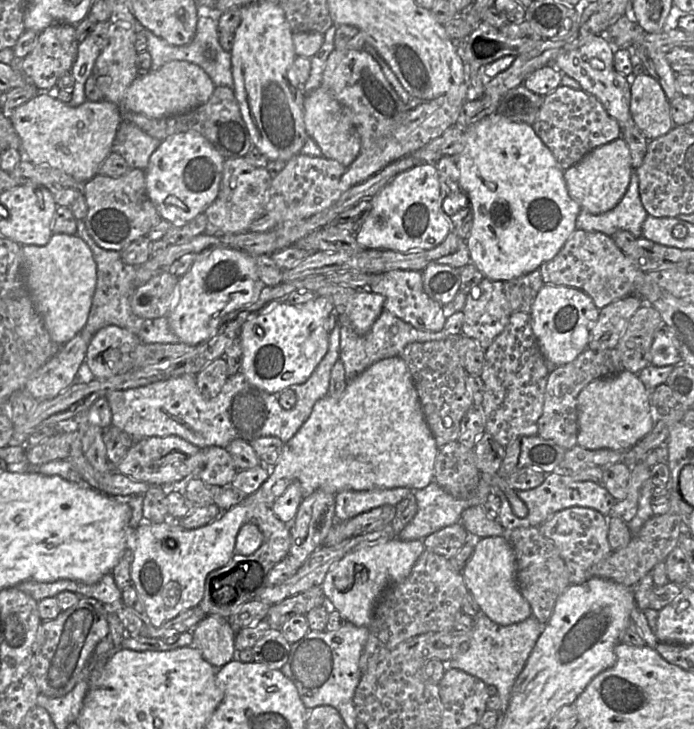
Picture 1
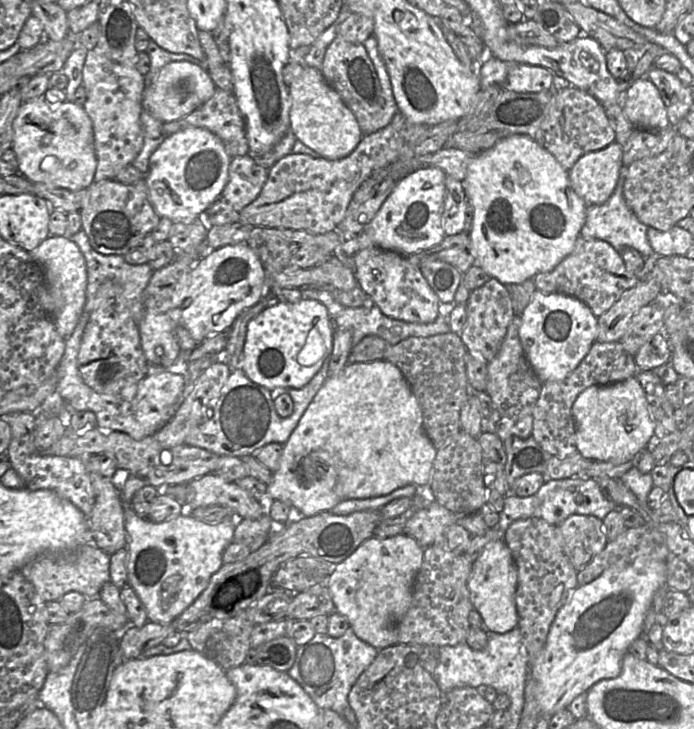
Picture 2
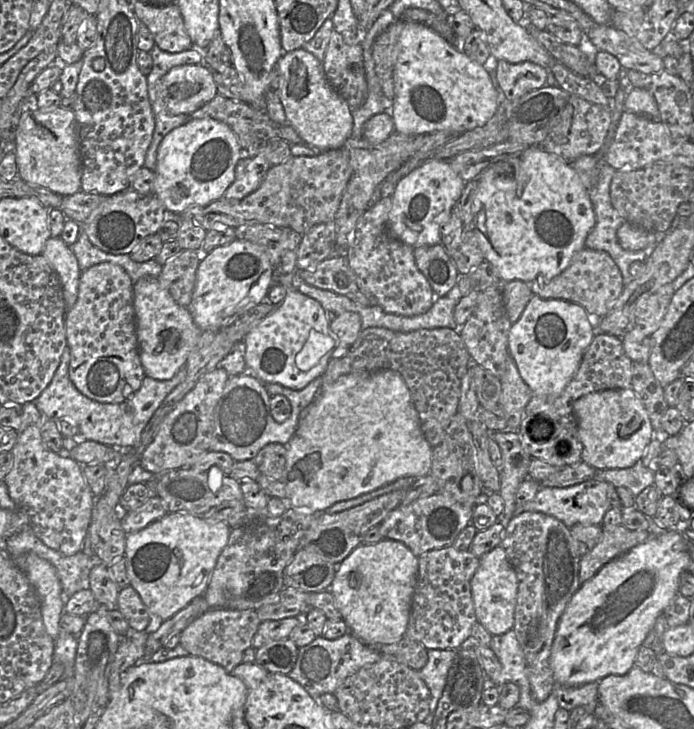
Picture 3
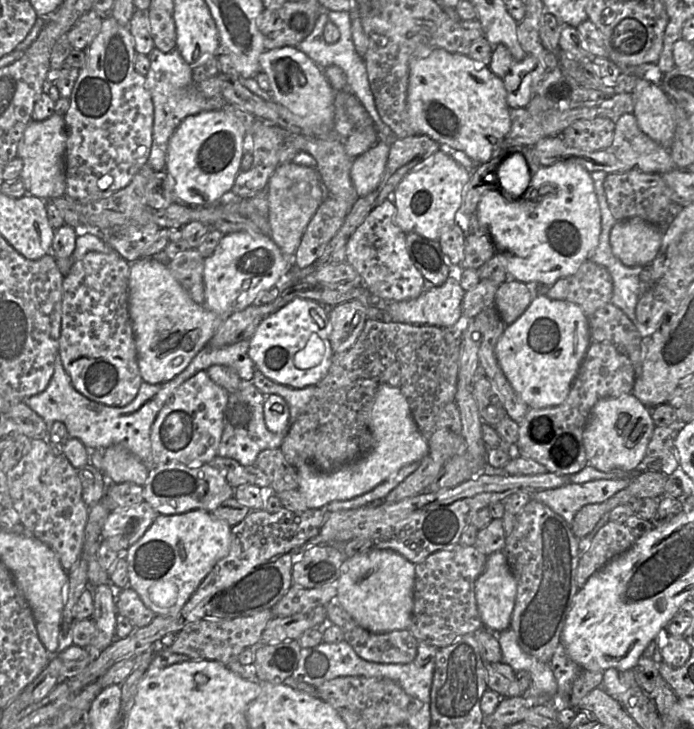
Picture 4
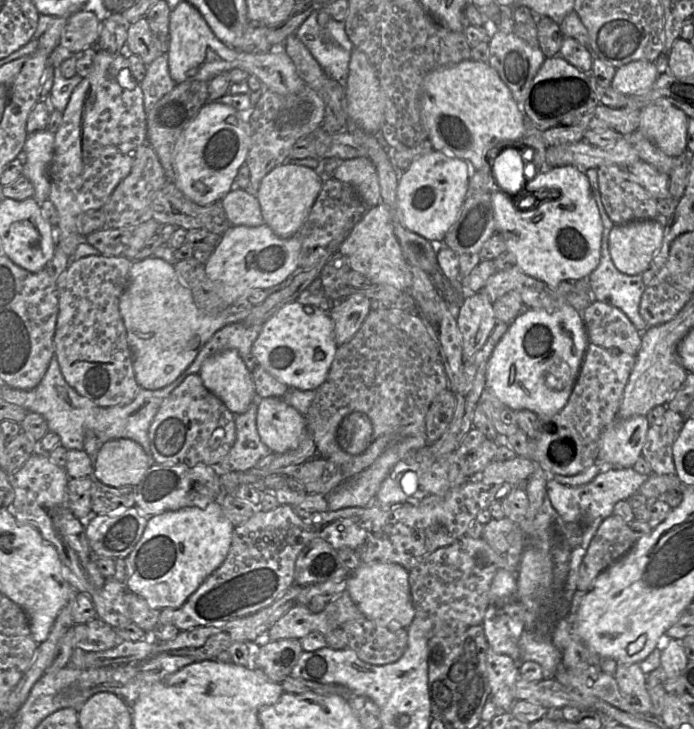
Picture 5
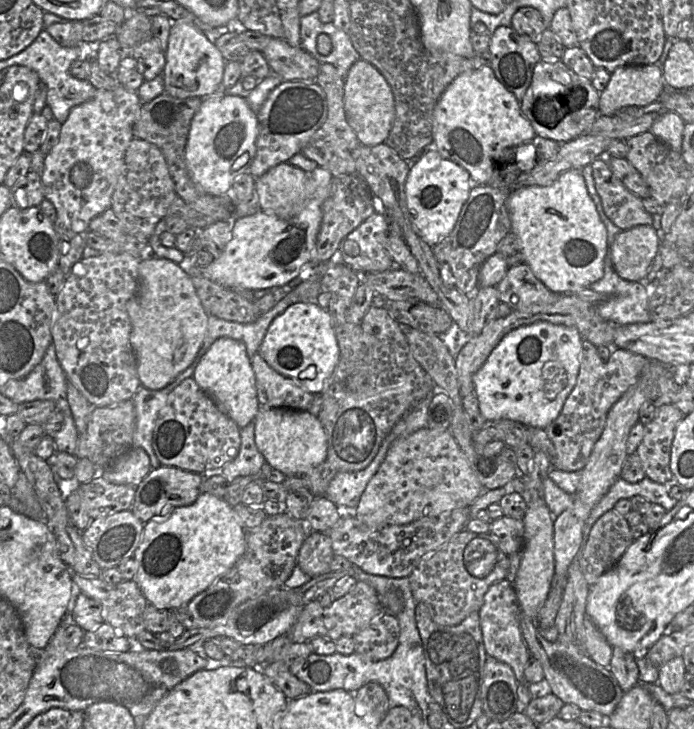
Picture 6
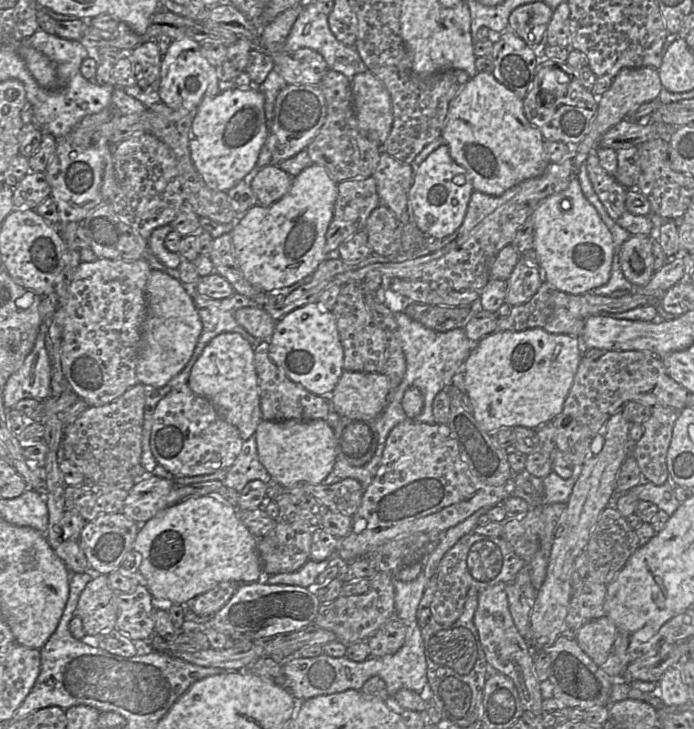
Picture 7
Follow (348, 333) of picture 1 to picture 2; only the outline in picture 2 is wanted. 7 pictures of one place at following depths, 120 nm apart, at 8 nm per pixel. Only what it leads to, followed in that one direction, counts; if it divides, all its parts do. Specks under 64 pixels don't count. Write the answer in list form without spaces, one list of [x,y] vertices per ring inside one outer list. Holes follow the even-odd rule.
[[[299,288],[303,298],[315,299],[323,303],[328,310],[330,318],[333,317],[337,321],[339,329],[349,329],[352,331],[352,344],[356,346],[365,336],[376,335],[395,345],[408,337],[429,337],[437,334],[445,334],[451,331],[449,326],[449,317],[438,315],[436,320],[431,323],[412,323],[391,318],[385,315],[381,309],[374,304],[372,308],[346,307],[336,301],[331,291],[317,288]]]

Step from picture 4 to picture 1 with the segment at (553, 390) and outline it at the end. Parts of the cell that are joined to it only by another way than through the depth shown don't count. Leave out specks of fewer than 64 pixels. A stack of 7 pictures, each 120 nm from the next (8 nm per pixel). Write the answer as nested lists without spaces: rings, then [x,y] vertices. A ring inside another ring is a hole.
[[[543,284],[530,311],[531,326],[544,358],[556,366],[572,362],[587,349],[599,309],[583,291],[567,286]]]

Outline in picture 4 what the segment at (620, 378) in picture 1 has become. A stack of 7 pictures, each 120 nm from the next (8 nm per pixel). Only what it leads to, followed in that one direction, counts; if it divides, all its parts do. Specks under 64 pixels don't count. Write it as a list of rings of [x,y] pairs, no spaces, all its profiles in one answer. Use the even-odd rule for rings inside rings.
[[[632,393],[598,401],[590,412],[583,432],[588,465],[603,472],[613,470],[635,472],[646,456],[655,427],[651,410]]]

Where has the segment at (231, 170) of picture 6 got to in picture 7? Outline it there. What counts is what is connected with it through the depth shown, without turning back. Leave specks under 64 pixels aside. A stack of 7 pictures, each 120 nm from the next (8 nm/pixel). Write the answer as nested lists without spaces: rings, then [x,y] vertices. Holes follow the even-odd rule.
[[[253,85],[247,90],[236,87],[215,96],[205,96],[198,105],[190,130],[189,149],[196,170],[212,190],[227,192],[246,177],[250,179],[268,134],[264,103],[263,93]]]

